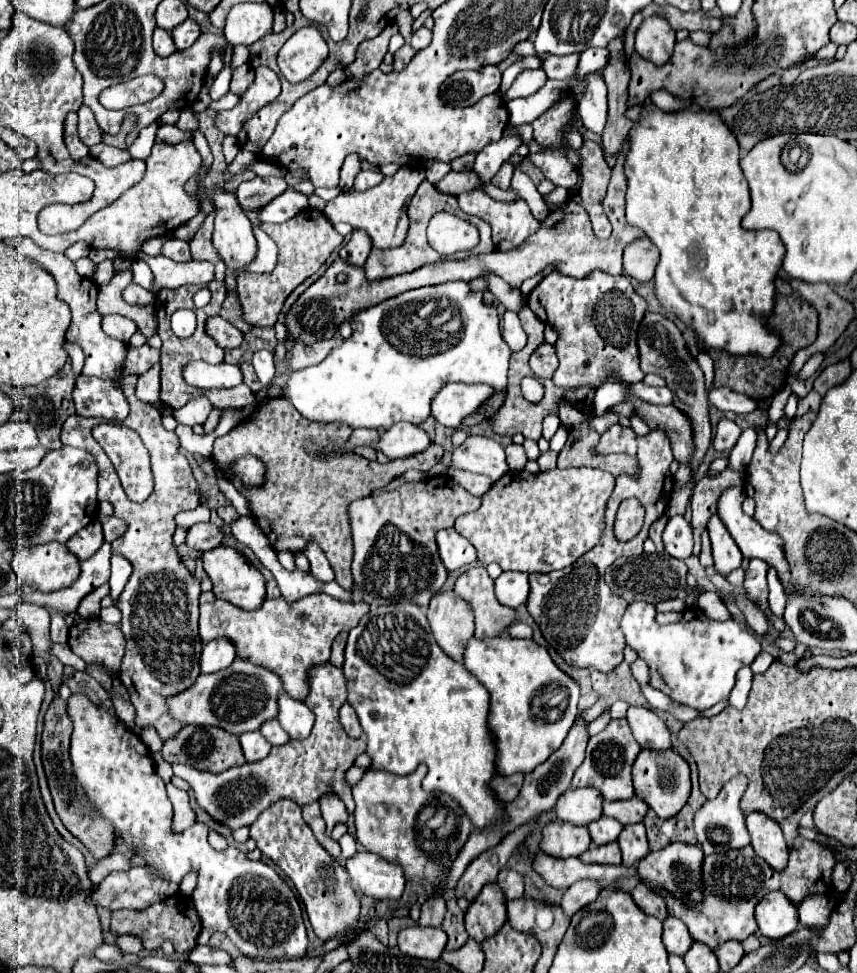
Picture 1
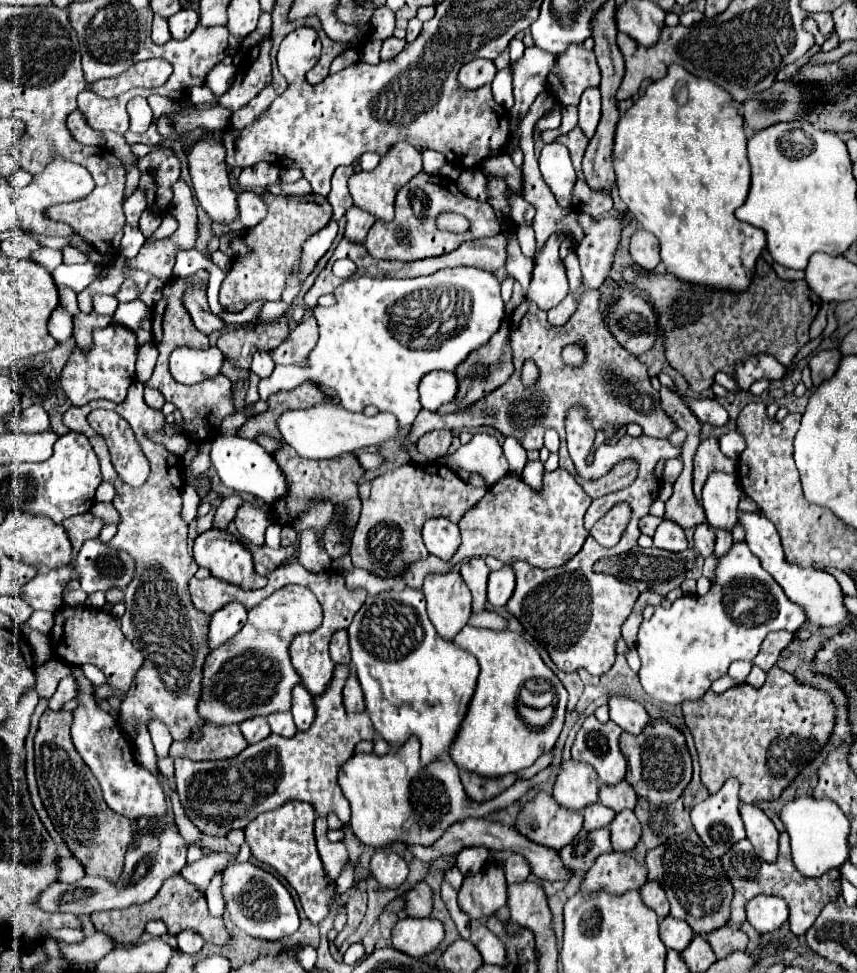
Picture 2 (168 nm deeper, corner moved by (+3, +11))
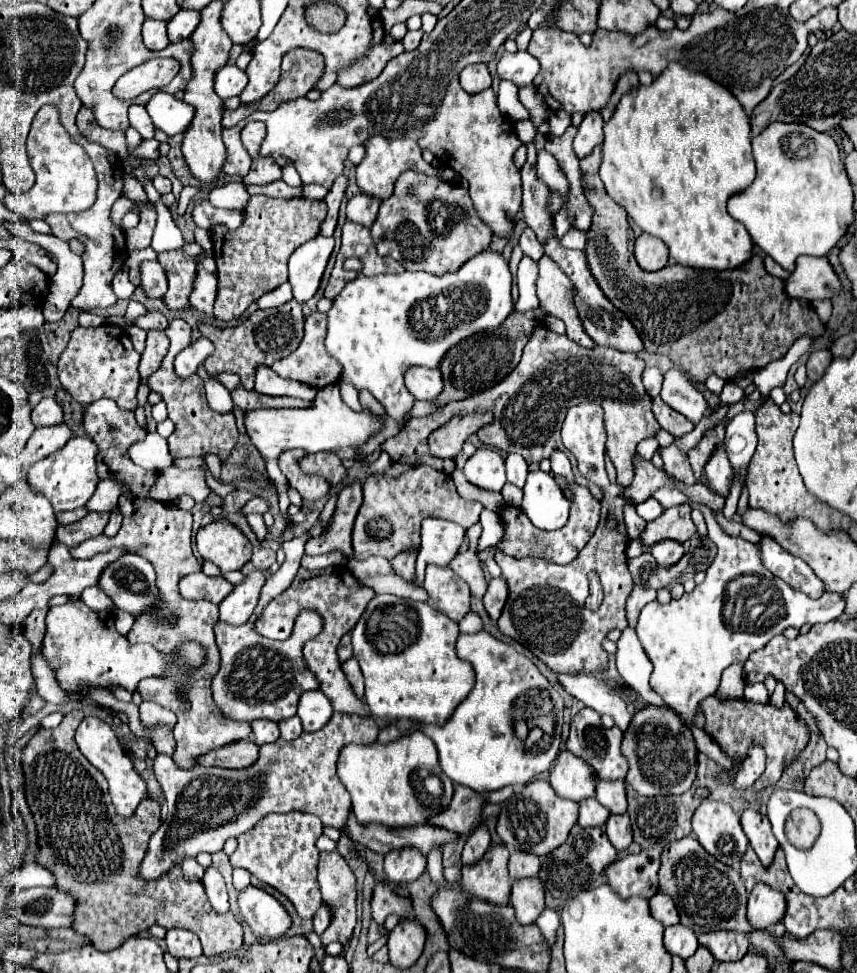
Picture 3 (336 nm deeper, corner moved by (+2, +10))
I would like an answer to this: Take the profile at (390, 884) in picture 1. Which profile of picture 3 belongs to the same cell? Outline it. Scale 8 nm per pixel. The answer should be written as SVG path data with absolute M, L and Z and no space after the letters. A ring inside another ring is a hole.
M398 849L386 853L384 875L388 881L402 885L418 879L426 869L426 857L418 849Z

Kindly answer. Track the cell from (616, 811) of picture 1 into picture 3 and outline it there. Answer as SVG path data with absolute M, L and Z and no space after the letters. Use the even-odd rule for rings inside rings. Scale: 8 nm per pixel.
M598 781L596 783L596 799L610 809L610 813L626 813L626 787L624 781Z

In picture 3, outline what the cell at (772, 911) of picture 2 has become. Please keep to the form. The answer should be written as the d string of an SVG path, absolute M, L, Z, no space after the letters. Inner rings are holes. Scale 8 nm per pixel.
M756 885L748 897L748 921L756 929L768 929L784 919L786 899L782 891L768 885Z

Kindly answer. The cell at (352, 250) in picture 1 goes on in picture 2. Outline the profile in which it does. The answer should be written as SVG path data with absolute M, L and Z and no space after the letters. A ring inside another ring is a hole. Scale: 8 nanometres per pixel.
M351 206L351 208L347 210L345 218L347 218L345 238L355 240L357 244L365 240L365 236L367 236L367 232L369 232L369 228L371 228L371 226L373 226L373 222L375 222L375 216L373 216L373 214L369 214L369 212L365 212L365 210L357 208L357 206Z

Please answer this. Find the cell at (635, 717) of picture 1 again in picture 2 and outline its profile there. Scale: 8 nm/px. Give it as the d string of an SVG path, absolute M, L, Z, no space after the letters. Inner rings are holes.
M611 696L607 706L609 706L609 718L631 734L641 732L641 728L645 728L645 724L651 720L639 702L625 696Z

